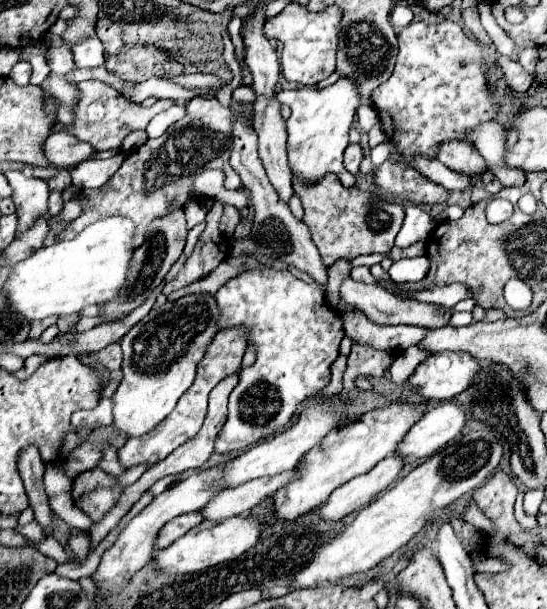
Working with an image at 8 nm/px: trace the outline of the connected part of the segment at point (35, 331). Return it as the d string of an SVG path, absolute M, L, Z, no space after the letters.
M45 318L45 320L37 320L37 324L31 324L29 338L31 338L31 340L39 340L39 338L41 338L41 334L43 334L43 330L45 330L47 326L55 324L55 322L57 322L57 318Z

